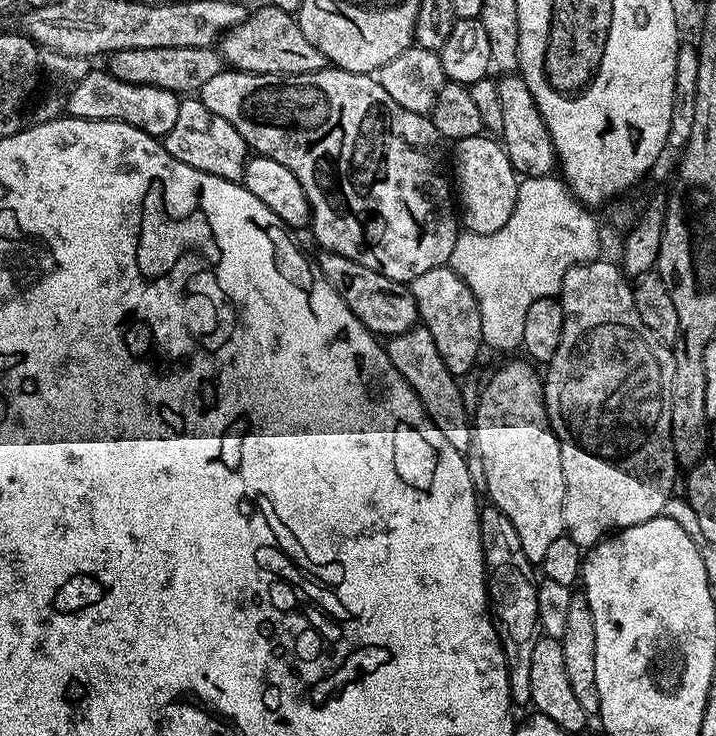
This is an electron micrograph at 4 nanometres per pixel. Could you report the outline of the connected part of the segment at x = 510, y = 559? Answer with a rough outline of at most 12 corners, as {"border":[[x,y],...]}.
{"border":[[480,508],[488,598],[513,705],[531,705],[537,581],[514,522]]}

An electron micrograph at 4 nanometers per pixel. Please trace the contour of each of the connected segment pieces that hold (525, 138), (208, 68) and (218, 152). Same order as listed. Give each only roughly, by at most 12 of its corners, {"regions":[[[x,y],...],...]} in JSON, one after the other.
{"regions":[[[519,74],[501,75],[502,147],[521,177],[558,164],[546,122]],[[215,47],[124,48],[106,70],[122,82],[199,93],[222,71]],[[199,98],[162,138],[178,162],[243,181],[248,144]]]}

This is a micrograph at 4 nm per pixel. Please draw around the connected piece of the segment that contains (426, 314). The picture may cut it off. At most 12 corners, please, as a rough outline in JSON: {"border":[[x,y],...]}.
{"border":[[452,267],[410,287],[442,362],[464,378],[484,344],[470,286]]}

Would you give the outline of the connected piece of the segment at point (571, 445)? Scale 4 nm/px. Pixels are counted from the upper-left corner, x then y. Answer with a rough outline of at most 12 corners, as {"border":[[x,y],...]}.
{"border":[[605,258],[560,287],[564,531],[661,515],[672,348]]}

